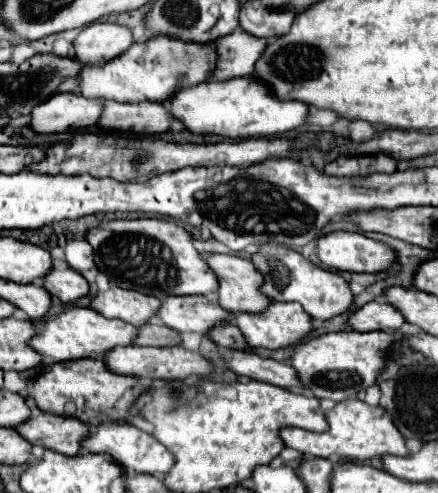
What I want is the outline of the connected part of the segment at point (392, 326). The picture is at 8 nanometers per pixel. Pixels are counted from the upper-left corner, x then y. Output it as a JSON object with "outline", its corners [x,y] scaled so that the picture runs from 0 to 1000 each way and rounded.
{"outline":[[[845,611],[799,639],[795,655],[813,671],[909,671],[927,647],[890,615]]]}

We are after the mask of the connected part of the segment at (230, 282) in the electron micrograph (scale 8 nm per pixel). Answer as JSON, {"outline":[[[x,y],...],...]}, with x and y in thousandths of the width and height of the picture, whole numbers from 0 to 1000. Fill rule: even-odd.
{"outline":[[[466,513],[466,525],[502,566],[498,611],[511,627],[530,635],[589,635],[616,619],[612,598],[594,590],[603,558],[575,538],[571,525],[498,513]]]}

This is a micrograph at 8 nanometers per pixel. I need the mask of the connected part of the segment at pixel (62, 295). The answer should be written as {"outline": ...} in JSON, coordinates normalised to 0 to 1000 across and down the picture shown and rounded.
{"outline":[[[119,546],[96,566],[96,578],[114,598],[132,602],[142,615],[169,615],[205,594],[201,570],[169,546],[151,546],[151,550]]]}

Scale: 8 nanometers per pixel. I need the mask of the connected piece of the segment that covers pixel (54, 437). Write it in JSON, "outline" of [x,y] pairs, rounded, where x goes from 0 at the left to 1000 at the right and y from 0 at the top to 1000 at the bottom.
{"outline":[[[96,838],[37,866],[37,874],[73,903],[174,927],[183,915],[183,899],[205,878],[205,866],[169,846],[128,846],[119,838]]]}

